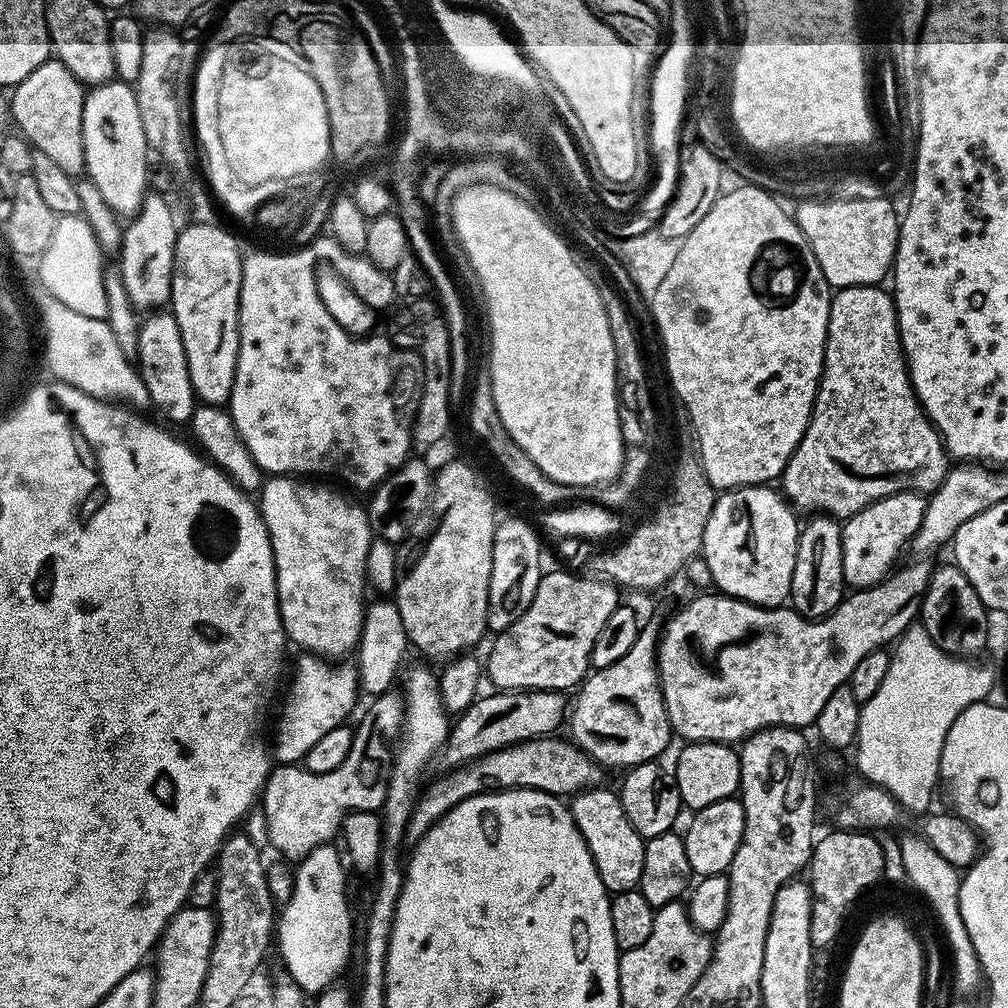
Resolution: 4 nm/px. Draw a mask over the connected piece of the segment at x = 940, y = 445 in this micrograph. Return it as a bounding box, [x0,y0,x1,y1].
[782,284,948,518]

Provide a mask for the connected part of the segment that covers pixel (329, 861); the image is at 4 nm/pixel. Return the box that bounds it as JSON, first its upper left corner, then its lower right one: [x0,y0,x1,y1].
[274,844,352,996]

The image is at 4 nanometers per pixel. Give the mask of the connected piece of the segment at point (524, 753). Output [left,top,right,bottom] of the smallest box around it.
[403,735,605,850]

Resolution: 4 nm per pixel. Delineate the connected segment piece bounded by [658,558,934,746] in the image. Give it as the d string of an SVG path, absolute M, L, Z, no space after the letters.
M926 558L916 559L914 564L908 564L900 570L895 569L888 576L883 578L876 585L869 588L852 590L845 595L838 607L833 610L829 616L824 616L821 620L807 620L800 612L791 606L781 606L775 608L764 608L754 604L748 604L744 600L735 600L733 596L715 594L700 594L697 600L689 602L685 608L680 608L672 616L672 621L662 628L660 637L660 646L658 649L658 667L660 669L660 689L664 692L664 701L668 717L672 723L672 731L677 737L681 736L684 742L714 742L715 744L735 745L737 742L743 742L748 737L759 732L761 728L798 728L801 730L815 725L818 714L822 714L822 706L826 706L830 694L834 690L845 687L851 678L851 672L858 662L862 661L866 655L876 649L883 649L903 636L905 630L911 624L917 623L920 616L921 598L924 595L929 580L934 569L933 563L929 563Z

